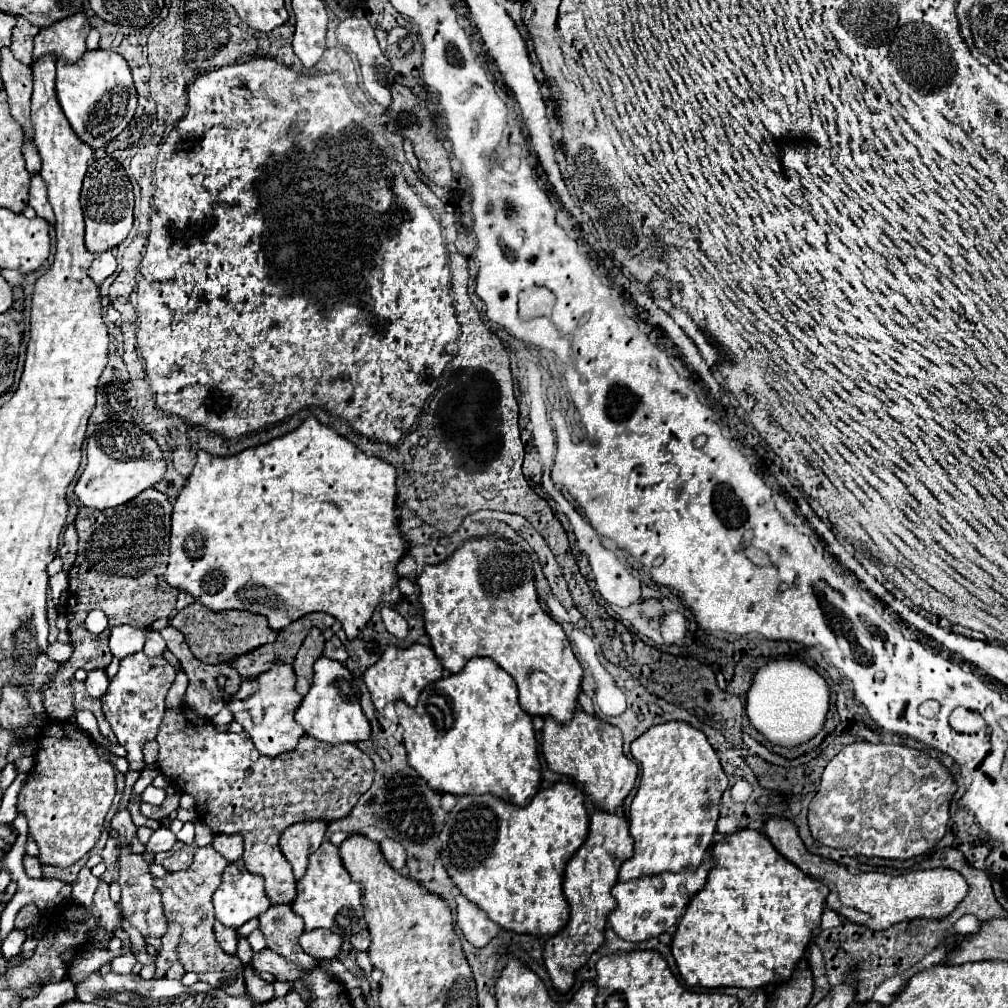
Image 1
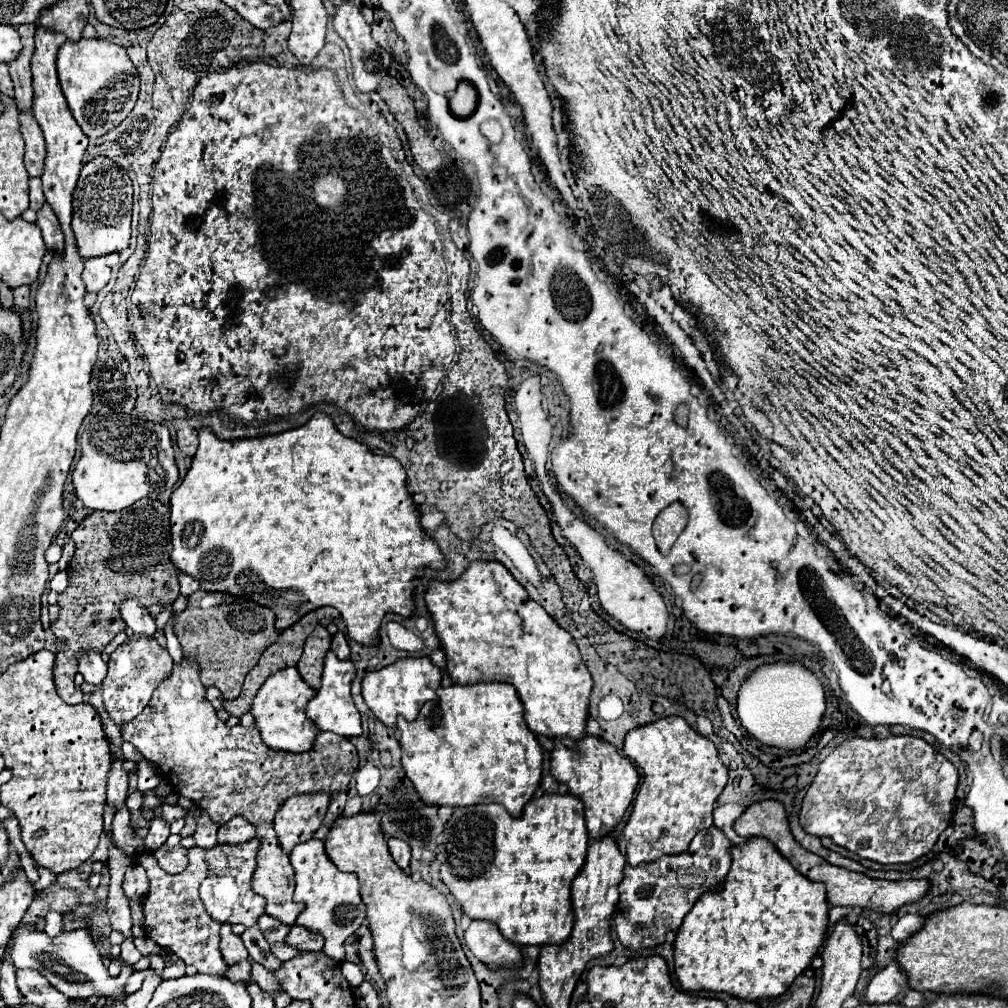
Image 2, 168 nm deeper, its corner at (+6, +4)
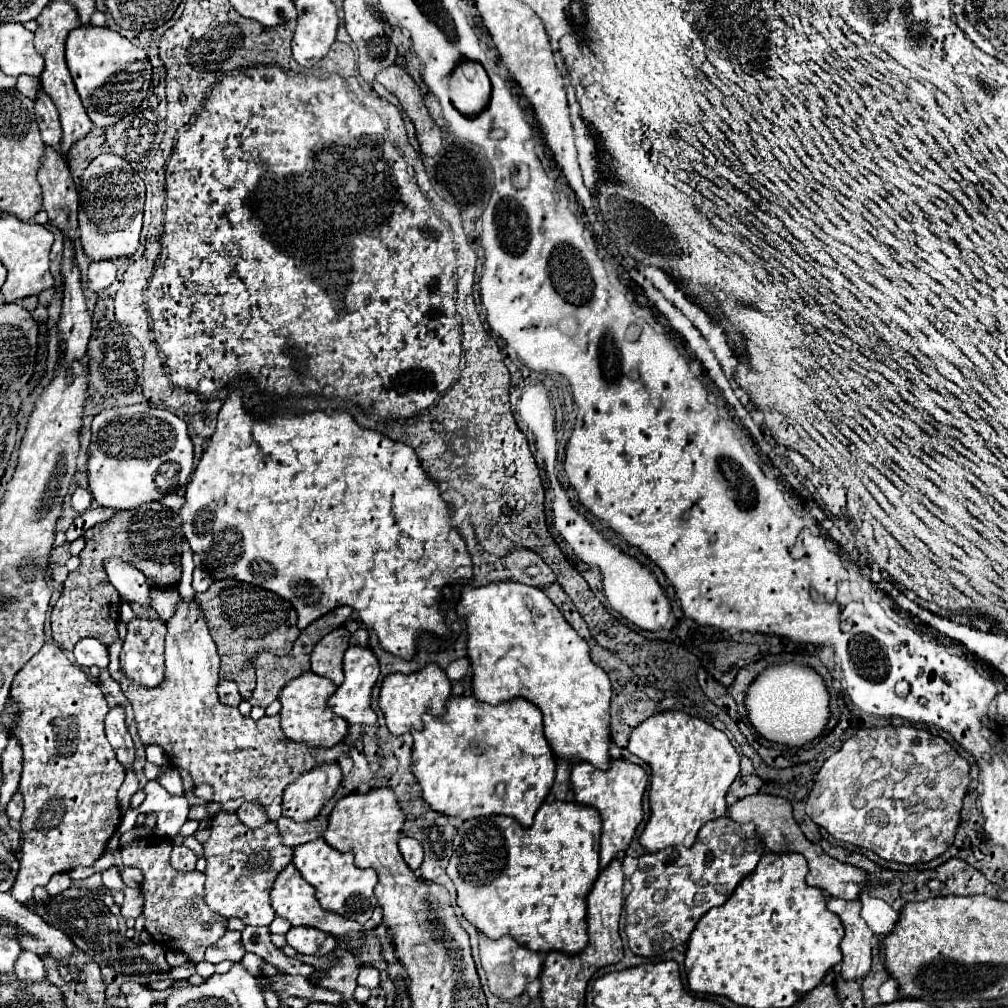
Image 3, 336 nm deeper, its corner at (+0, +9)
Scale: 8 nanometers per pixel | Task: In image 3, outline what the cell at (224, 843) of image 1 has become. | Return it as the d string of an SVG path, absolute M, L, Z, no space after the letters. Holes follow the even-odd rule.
M246 802L238 808L238 818L248 826L248 828L258 828L264 822L268 822L268 816L264 814L264 808L258 802Z

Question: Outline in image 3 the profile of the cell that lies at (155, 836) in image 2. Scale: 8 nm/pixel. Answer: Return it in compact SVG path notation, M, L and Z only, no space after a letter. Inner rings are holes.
M148 782L144 786L146 800L140 808L130 808L122 817L118 831L123 834L135 826L135 817L138 814L150 814L154 812L158 816L156 822L156 834L162 838L174 838L182 824L188 820L190 804L184 796L172 796L168 794L158 782Z

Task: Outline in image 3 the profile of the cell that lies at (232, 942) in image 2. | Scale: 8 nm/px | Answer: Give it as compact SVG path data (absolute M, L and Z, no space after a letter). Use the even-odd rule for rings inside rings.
M226 932L216 944L208 946L208 950L206 950L206 962L212 962L212 964L224 962L224 960L240 962L244 954L246 954L246 950L242 948L240 932Z

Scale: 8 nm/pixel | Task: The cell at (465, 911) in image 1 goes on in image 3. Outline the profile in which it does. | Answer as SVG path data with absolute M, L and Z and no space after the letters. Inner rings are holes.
M480 936L480 958L482 958L482 968L486 972L486 978L488 978L490 992L504 1000L518 998L526 990L526 984L540 976L542 962L544 962L540 954L530 952L528 948L520 946L516 940L508 936L500 940L490 940L486 936Z

